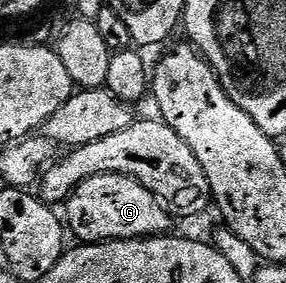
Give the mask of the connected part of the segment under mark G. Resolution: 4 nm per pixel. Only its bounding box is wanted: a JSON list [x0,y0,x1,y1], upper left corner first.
[64,174,172,244]

